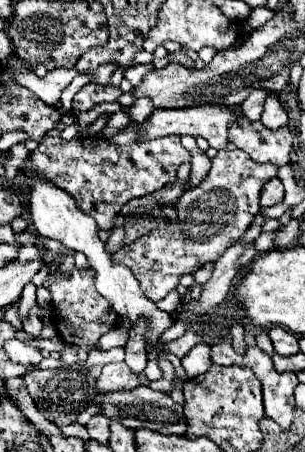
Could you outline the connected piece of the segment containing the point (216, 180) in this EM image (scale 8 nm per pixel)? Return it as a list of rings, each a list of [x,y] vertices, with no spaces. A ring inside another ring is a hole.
[[[220,150],[212,160],[212,168],[204,182],[184,192],[180,198],[176,208],[178,222],[166,222],[132,246],[120,248],[114,254],[114,260],[132,270],[152,302],[160,302],[178,286],[180,276],[196,272],[206,262],[214,262],[226,248],[242,238],[254,216],[260,212],[260,192],[266,182],[268,174],[262,174],[262,164],[252,162],[246,152]]]

